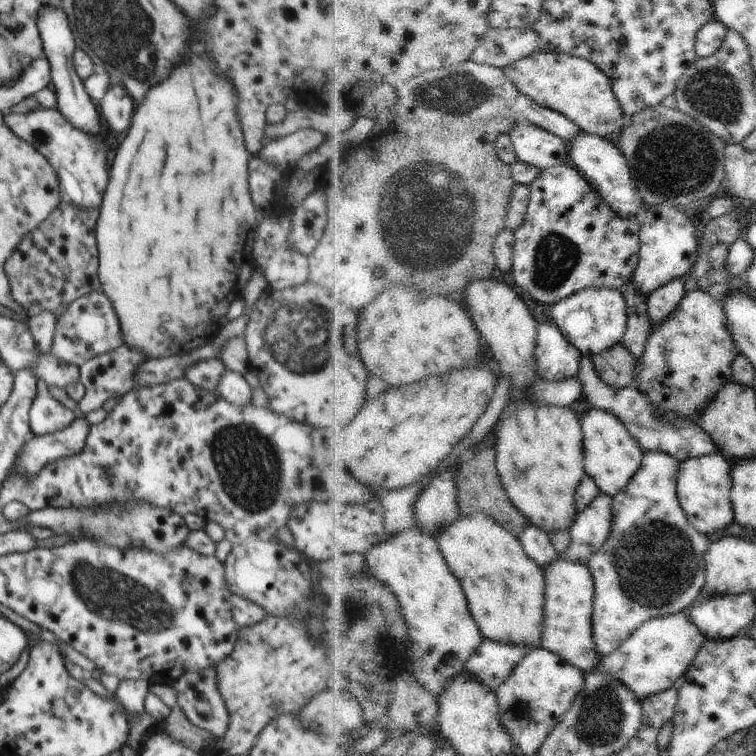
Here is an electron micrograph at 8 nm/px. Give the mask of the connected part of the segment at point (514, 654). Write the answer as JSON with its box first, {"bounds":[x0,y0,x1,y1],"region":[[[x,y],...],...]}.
{"bounds":[466,639,531,692],"region":[[[486,639],[466,665],[467,674],[492,691],[498,692],[531,651],[529,647]]]}

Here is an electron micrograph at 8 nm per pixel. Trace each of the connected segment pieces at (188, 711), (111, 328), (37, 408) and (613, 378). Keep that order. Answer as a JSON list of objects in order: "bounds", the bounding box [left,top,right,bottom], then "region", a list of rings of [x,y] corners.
[{"bounds":[172,666,230,738],"region":[[[216,666],[184,673],[172,684],[177,705],[194,726],[222,738],[230,726],[229,712],[218,690]]]},{"bounds":[51,290,124,367],"region":[[[102,290],[85,294],[71,302],[54,325],[55,333],[51,353],[56,358],[77,367],[91,358],[116,350],[124,344],[116,311]]]},{"bounds":[29,379,76,435],"region":[[[37,379],[37,395],[29,410],[29,427],[32,434],[45,435],[64,430],[76,417],[76,413],[64,406],[49,393],[49,383]]]},{"bounds":[594,342,640,389],"region":[[[619,342],[606,352],[594,356],[594,360],[597,371],[608,384],[619,389],[634,386],[640,360],[627,344]]]}]

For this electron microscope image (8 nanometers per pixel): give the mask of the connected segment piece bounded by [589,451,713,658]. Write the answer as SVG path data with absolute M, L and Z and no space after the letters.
M648 451L644 466L630 486L614 497L612 536L594 556L589 567L597 581L595 599L595 639L602 656L614 654L637 630L656 617L688 612L699 600L707 583L706 555L713 538L702 534L690 521L679 496L681 460L670 453Z

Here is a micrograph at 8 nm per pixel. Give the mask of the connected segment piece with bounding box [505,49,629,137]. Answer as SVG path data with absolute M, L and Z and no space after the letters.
M538 49L532 56L505 69L514 84L542 106L554 109L576 121L584 131L595 135L620 134L629 124L613 80L594 61L572 53L544 52Z

